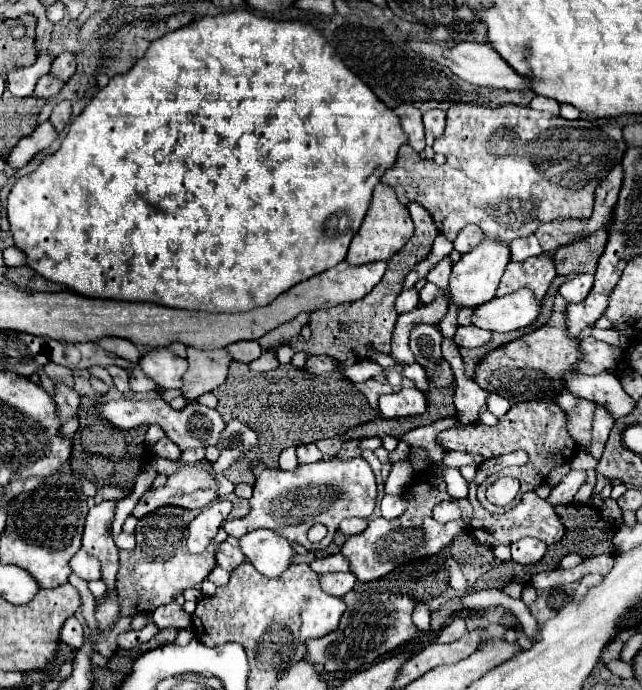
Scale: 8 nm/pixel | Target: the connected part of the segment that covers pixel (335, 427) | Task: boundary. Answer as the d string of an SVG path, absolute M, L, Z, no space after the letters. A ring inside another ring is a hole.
M231 362L227 372L227 380L213 390L217 396L217 412L225 422L237 418L241 422L249 422L249 426L257 434L257 448L251 456L239 458L231 468L223 474L233 484L243 480L253 482L251 472L245 468L247 462L263 462L265 466L277 466L279 454L289 446L301 446L319 442L323 438L335 438L345 434L347 430L371 422L379 418L363 394L355 388L351 380L347 380L339 370L325 374L309 374L305 370L297 370L287 366L277 366L271 372L253 372L243 362Z

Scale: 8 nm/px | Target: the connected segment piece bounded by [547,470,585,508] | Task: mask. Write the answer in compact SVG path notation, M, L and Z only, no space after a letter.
M571 470L571 474L567 474L549 494L547 502L551 506L563 506L563 504L571 504L575 492L579 490L579 486L585 482L585 470Z

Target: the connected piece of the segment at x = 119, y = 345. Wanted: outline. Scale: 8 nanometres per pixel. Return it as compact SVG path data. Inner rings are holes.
M101 338L97 344L103 350L107 350L111 354L117 354L117 356L129 360L129 362L137 362L141 358L137 346L133 342L129 342L129 340L123 340L123 338Z

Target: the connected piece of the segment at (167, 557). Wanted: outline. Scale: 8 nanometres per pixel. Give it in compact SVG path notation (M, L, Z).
M165 506L147 514L135 528L137 548L121 550L119 576L115 582L115 596L119 602L119 616L151 614L163 604L175 600L183 590L201 584L215 568L215 546L209 546L201 554L191 554L185 546L187 526L199 514L199 510L183 510L177 506Z

